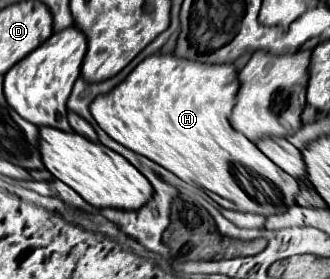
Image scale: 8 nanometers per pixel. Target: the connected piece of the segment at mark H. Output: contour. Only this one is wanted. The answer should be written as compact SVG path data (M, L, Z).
M153 54L139 62L119 86L95 98L89 110L97 126L115 142L157 162L181 180L195 182L219 206L263 216L281 214L295 204L297 180L293 180L289 174L283 174L283 170L279 170L273 162L267 162L267 158L259 154L259 148L251 140L231 128L229 114L235 104L237 90L239 80L233 64L201 64L177 58L173 54Z

